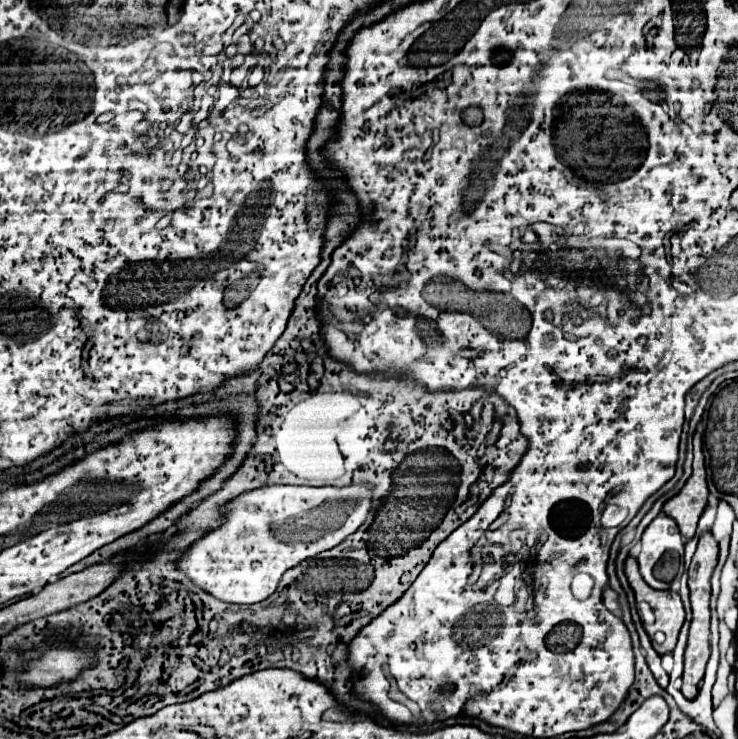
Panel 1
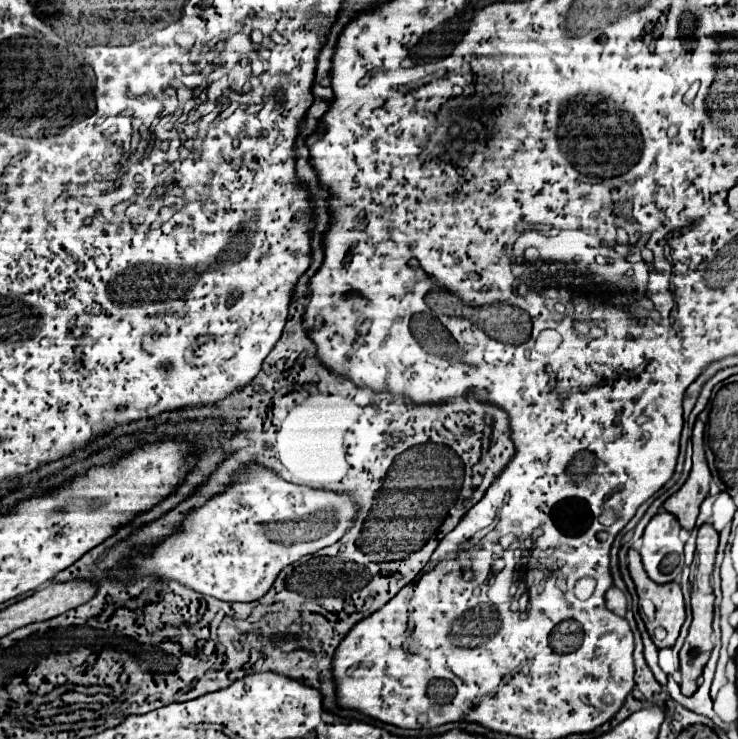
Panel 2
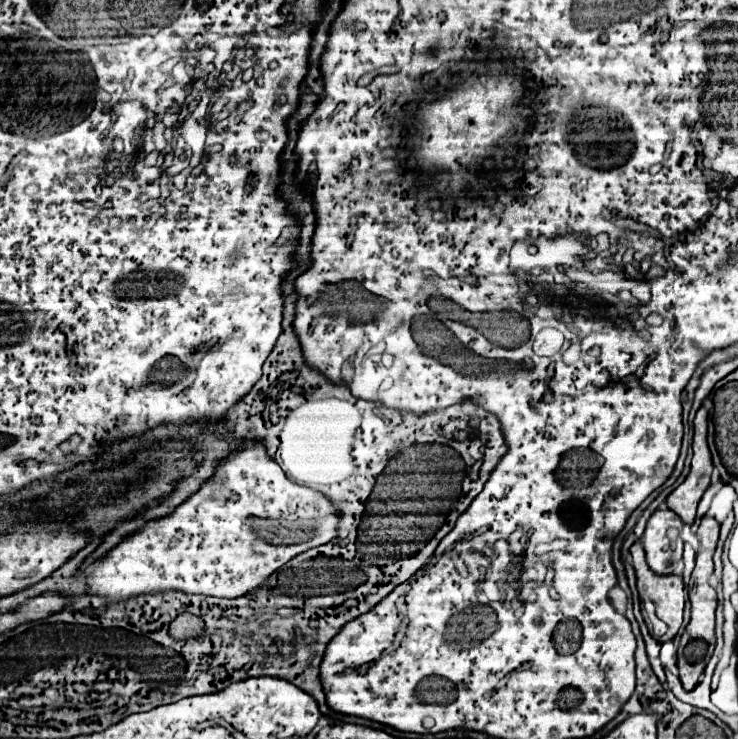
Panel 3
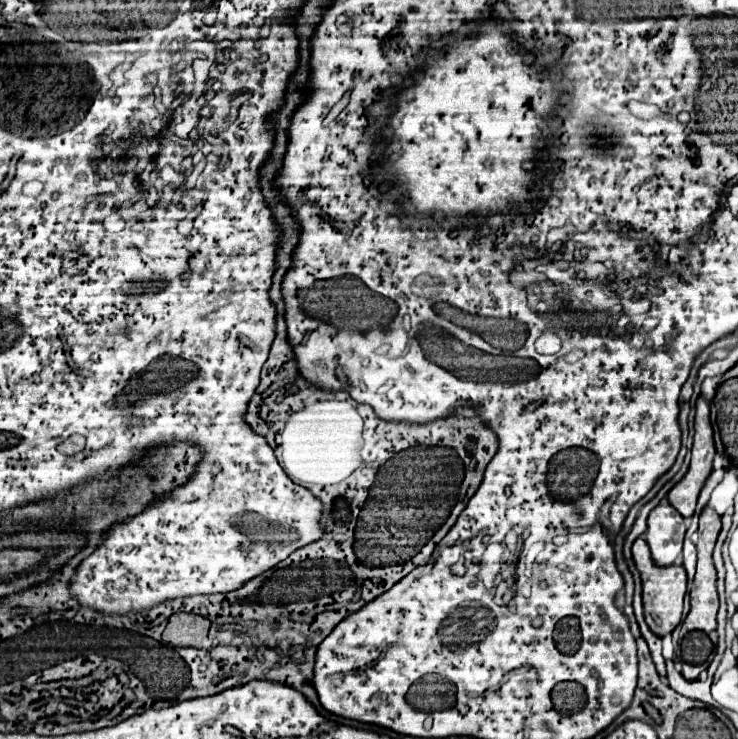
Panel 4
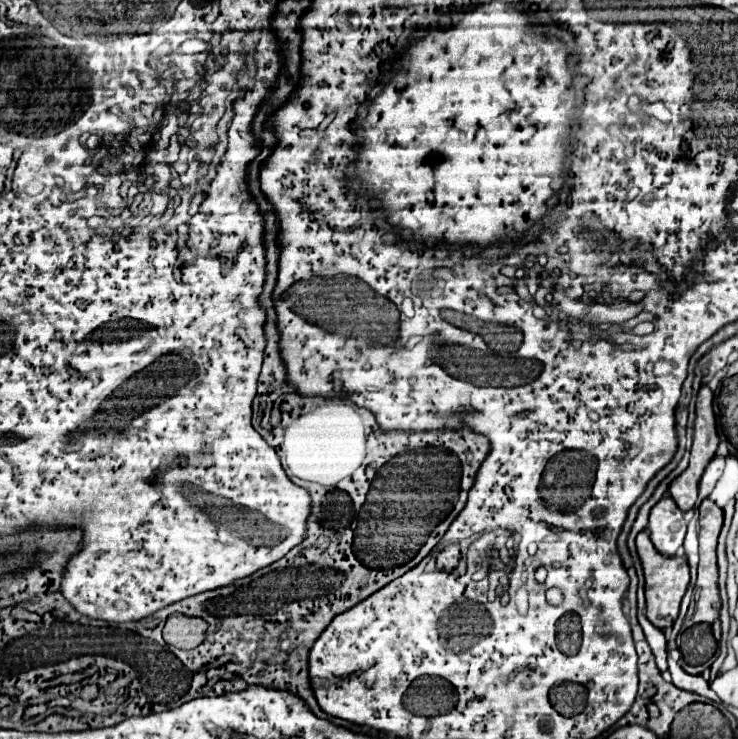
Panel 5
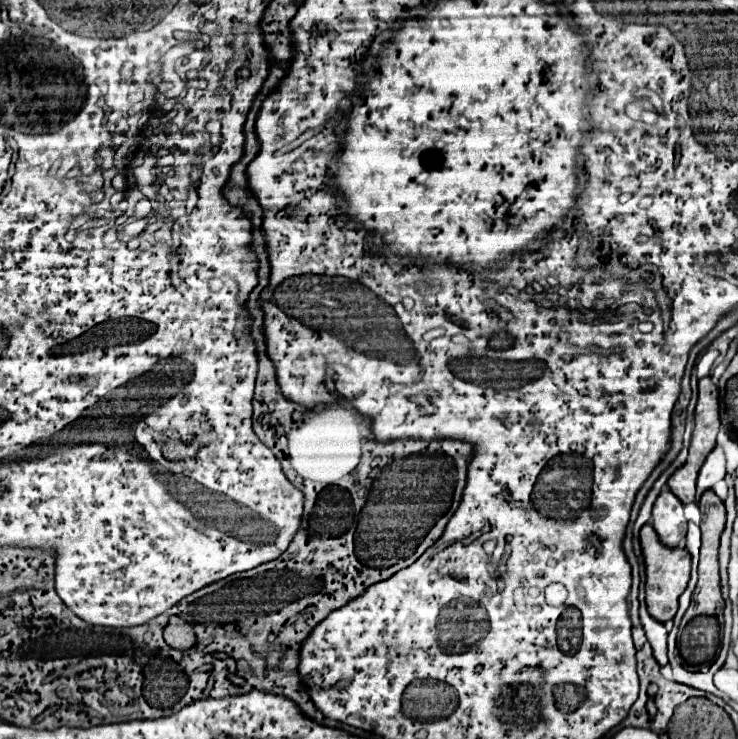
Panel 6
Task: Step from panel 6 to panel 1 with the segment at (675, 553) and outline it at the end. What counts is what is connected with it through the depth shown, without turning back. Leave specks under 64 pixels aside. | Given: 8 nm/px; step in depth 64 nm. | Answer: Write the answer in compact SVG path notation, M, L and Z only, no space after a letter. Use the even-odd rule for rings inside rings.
M634 558L626 560L624 566L626 578L630 582L630 588L634 590L636 602L648 602L650 608L654 610L656 622L652 626L646 628L648 636L652 638L654 632L664 632L666 640L662 644L654 644L654 650L662 656L662 654L670 654L676 646L678 640L678 632L684 624L684 608L682 608L682 600L676 592L660 592L660 590L652 590L650 586L646 586L646 582L640 578L638 572L638 562Z

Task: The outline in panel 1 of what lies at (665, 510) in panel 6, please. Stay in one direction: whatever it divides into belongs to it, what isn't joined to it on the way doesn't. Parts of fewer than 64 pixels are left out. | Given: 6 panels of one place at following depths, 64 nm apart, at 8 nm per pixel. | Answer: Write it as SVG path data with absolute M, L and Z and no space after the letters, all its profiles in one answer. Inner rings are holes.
M658 514L644 530L640 544L642 544L642 552L638 556L640 574L648 586L652 586L654 590L662 590L664 584L652 576L652 568L666 550L680 550L680 552L684 550L684 540L678 532L676 522L672 518L666 518L664 514Z

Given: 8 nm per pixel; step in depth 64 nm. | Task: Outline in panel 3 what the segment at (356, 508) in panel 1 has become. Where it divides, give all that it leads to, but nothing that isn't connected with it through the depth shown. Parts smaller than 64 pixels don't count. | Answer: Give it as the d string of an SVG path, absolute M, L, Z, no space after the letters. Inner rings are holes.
M254 442L246 450L226 458L208 484L204 484L190 500L180 504L174 514L148 522L146 528L110 550L104 560L94 562L94 570L86 576L86 582L90 586L90 594L108 600L128 600L158 590L240 598L256 592L270 574L294 556L334 540L338 536L338 520L340 510L332 506L330 498L288 480L282 468L266 456L266 448L260 442Z

